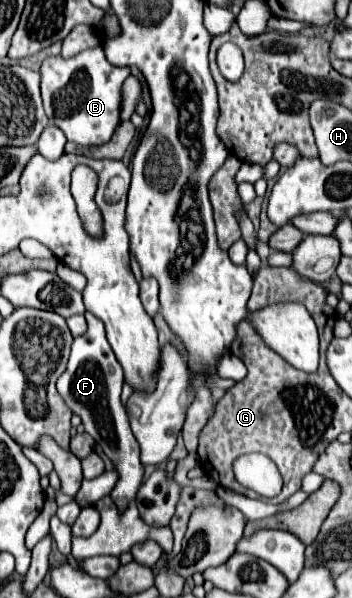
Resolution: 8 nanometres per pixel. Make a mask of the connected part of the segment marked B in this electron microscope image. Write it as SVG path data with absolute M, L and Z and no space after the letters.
M87 48L71 58L63 56L49 56L41 62L41 98L51 124L61 128L67 140L81 144L81 146L99 146L113 136L113 128L119 124L119 108L121 108L121 86L123 80L129 76L127 68L117 68L107 62L103 48Z

